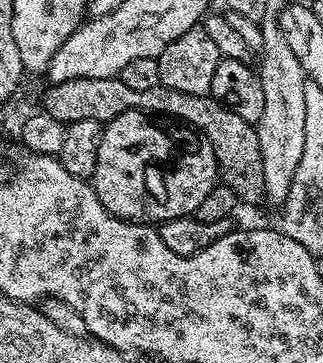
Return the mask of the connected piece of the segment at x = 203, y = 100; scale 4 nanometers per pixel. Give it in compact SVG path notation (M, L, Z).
M117 77L61 81L48 88L43 95L42 110L47 111L49 117L57 117L57 121L65 125L73 121L97 121L104 124L121 113L134 110L154 113L156 116L172 115L175 119L184 119L187 122L184 124L190 125L202 138L209 141L209 145L213 145L217 175L223 185L233 189L233 193L244 204L255 203L258 199L264 198L261 145L257 141L256 124L237 117L237 113L229 113L225 105L221 105L210 95L181 93L181 89L169 89L162 85L153 89L134 91L125 85L125 81Z

